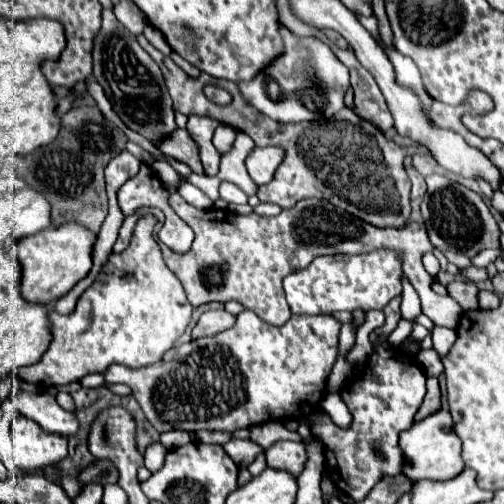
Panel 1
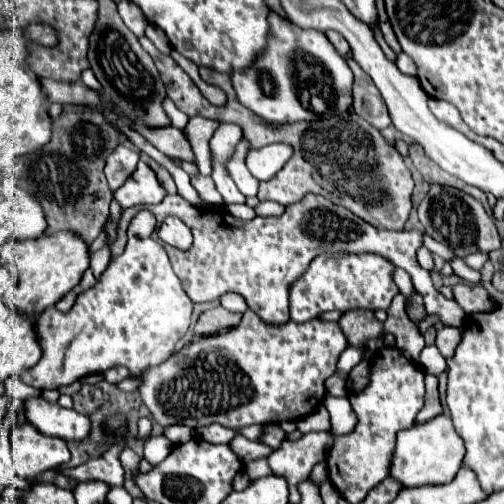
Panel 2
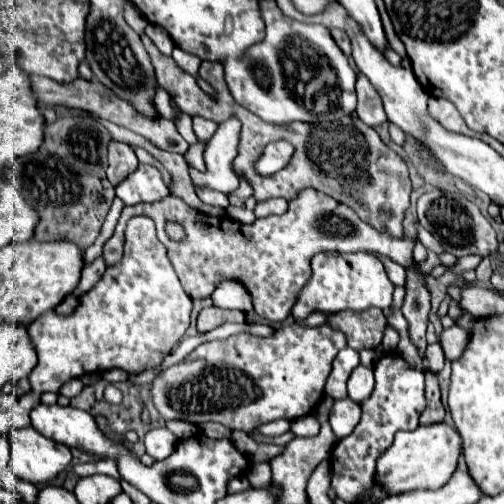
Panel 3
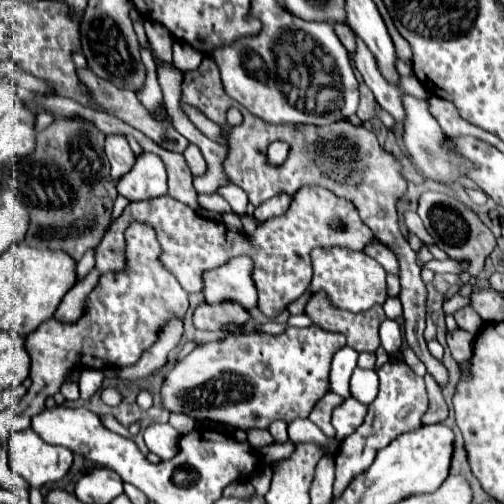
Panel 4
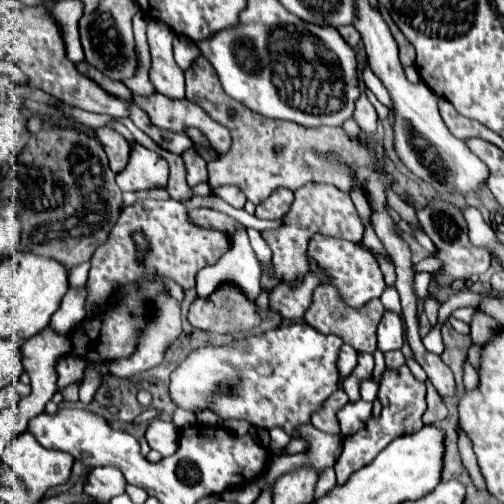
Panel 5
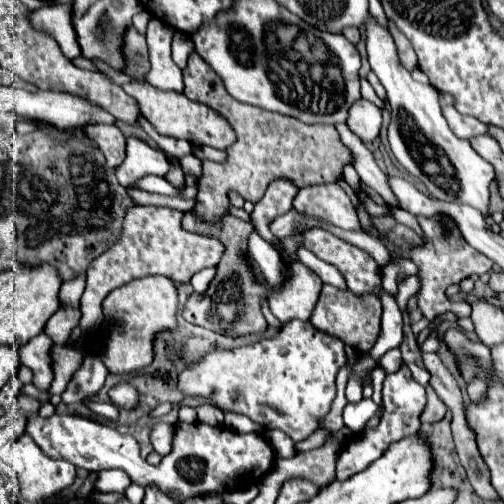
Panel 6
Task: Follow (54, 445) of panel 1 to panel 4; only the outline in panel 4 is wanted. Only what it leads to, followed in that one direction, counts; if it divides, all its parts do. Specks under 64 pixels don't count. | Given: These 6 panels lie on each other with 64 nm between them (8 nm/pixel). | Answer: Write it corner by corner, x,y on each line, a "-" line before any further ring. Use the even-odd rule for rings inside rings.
32,428
10,436
8,458
10,468
32,488
42,488
48,482
60,482
72,466
72,452
68,452
68,448
44,444

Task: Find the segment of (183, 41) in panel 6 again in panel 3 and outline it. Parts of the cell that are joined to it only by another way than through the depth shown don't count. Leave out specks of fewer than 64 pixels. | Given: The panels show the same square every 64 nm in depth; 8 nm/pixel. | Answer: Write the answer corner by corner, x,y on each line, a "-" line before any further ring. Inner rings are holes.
176,46
174,52
172,52
172,58
176,60
176,64
178,64
182,70
186,70
186,72
192,74
192,76
198,76
200,62
202,62
198,56
194,56
194,54
190,54
190,52
184,52
184,50
180,50
180,48

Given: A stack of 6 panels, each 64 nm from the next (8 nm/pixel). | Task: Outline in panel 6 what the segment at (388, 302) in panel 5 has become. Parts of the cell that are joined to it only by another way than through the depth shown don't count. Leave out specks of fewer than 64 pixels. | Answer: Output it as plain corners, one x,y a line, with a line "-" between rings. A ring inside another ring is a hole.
390,256
390,262
386,266
380,268
382,270
382,286
392,294
396,296
396,290
398,290
398,276
400,274
416,274
418,268
412,260
408,258
400,258
400,256

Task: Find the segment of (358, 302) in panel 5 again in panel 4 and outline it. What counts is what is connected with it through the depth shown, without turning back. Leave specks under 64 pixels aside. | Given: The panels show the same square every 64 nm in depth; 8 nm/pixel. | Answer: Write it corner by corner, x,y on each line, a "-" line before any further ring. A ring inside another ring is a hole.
346,246
338,248
314,248
312,250
312,266
314,278
310,284
310,292
324,290
334,306
350,312
362,312
372,308
374,304
382,304
388,296
386,292
386,272
372,256
364,250
352,250

